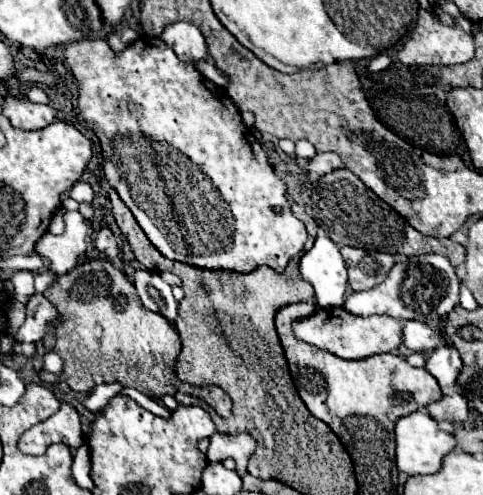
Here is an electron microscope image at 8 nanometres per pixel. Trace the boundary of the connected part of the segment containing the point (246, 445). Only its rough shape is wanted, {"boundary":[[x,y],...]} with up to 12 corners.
{"boundary":[[215,433],[207,459],[233,457],[237,473],[247,473],[255,441],[247,433]]}

